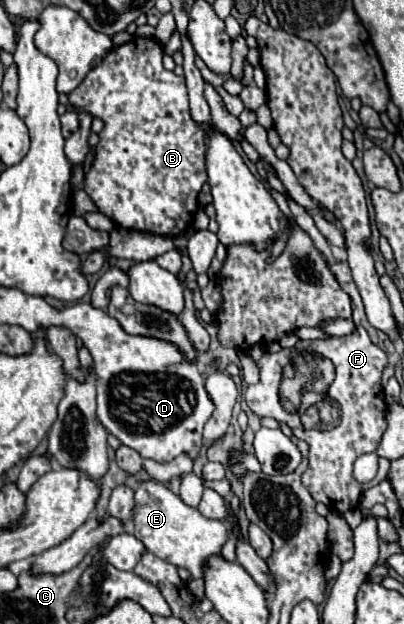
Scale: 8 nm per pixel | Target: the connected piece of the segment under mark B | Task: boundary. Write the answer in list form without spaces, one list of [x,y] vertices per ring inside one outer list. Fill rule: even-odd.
[[[134,37],[132,41],[114,47],[70,93],[70,105],[104,121],[104,129],[98,133],[100,141],[96,145],[92,169],[84,179],[84,191],[92,197],[98,211],[124,229],[176,237],[192,225],[198,209],[198,193],[206,183],[206,133],[212,125],[204,123],[198,127],[198,123],[194,123],[184,77],[166,71],[162,67],[162,55],[160,43],[152,37]]]

